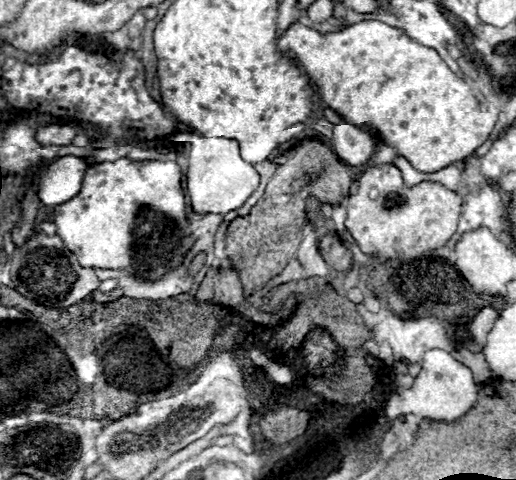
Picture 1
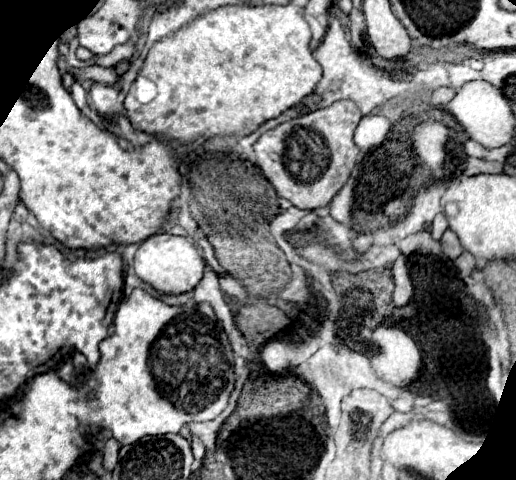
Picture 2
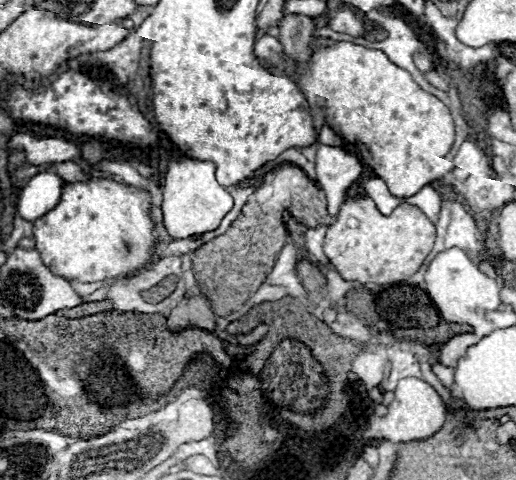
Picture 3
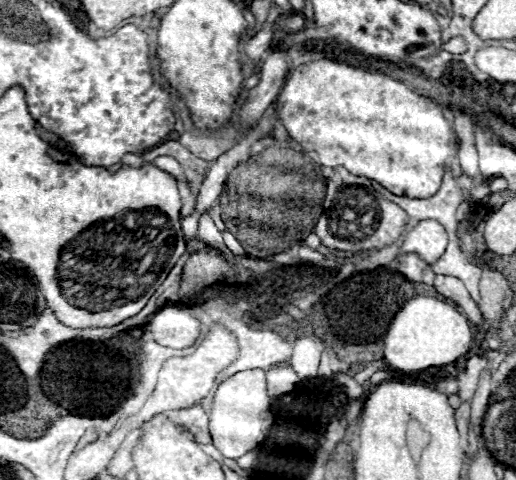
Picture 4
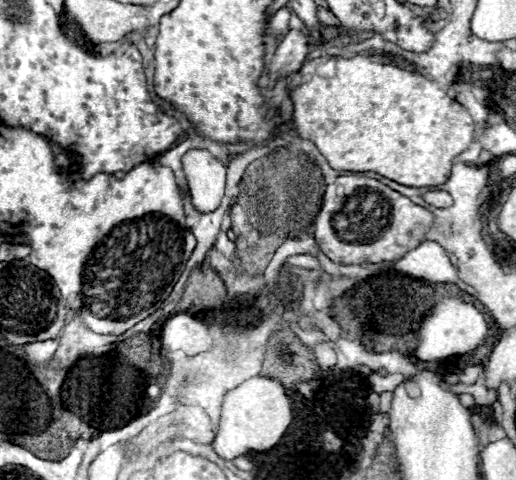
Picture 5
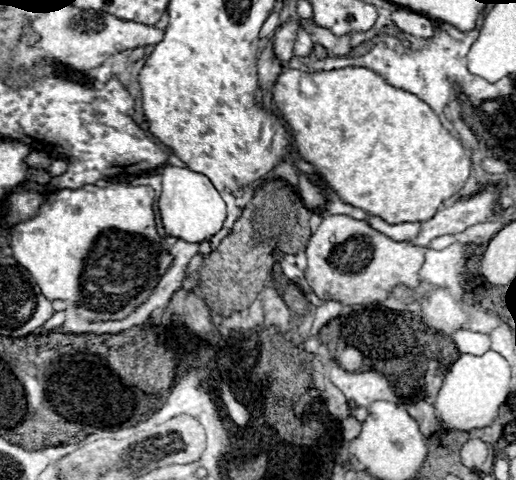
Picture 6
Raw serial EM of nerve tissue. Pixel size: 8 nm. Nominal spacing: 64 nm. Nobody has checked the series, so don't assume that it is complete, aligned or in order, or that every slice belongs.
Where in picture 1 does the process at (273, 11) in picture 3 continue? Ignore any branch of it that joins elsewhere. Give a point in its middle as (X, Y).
(288, 12)

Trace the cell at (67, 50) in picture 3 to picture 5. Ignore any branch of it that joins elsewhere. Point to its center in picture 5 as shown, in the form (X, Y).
(103, 20)

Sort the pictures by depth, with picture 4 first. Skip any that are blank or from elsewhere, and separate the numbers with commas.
4, 5, 2, 6, 1, 3

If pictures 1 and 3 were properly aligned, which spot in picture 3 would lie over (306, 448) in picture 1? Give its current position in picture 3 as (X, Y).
(276, 470)

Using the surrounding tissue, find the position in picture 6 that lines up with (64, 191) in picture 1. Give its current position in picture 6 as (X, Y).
(26, 214)

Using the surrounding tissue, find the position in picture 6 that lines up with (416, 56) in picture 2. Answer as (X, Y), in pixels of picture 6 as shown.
(496, 294)

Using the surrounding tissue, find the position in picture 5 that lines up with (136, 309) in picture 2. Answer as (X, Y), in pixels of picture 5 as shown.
(150, 181)

